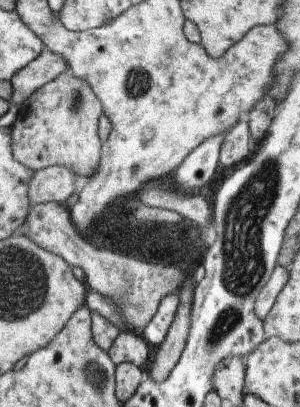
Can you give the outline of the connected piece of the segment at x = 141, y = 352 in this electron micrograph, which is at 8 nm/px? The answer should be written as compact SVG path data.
M122 331L115 339L108 355L118 365L122 362L132 362L145 370L150 361L150 349L140 332Z

